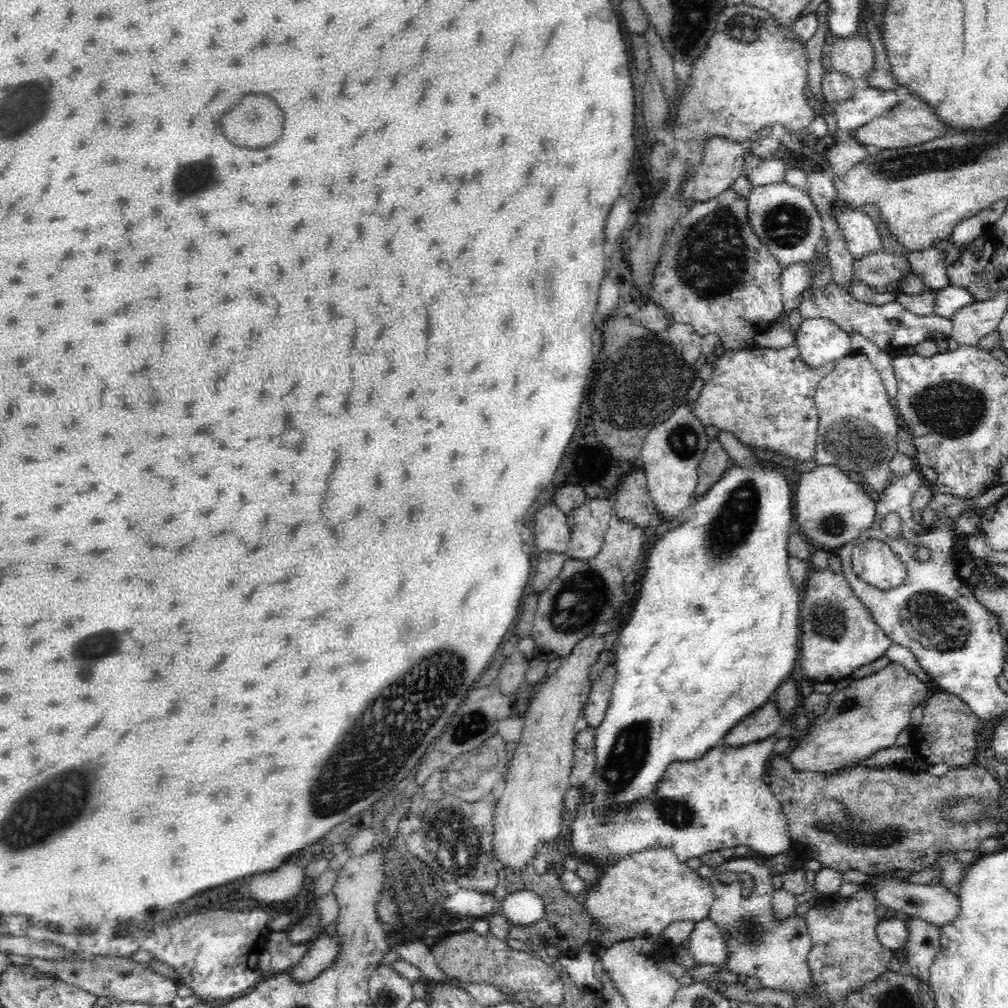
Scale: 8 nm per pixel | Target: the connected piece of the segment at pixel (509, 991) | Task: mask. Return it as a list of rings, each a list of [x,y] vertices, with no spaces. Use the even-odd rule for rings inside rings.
[[[472,930],[460,934],[444,934],[430,948],[434,960],[438,962],[438,968],[444,972],[448,980],[456,978],[462,984],[490,984],[502,990],[502,994],[506,996],[514,996],[518,990],[522,992],[534,990],[550,1006],[560,1006],[564,1000],[566,990],[556,966],[546,964],[536,954],[526,954],[508,948],[508,944],[498,940],[492,932],[488,932],[488,936],[478,936]]]

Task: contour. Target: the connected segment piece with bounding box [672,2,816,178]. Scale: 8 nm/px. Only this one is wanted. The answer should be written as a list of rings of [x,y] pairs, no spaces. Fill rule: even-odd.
[[[746,2],[736,4],[736,6],[728,6],[728,8],[724,8],[724,12],[718,16],[718,30],[714,32],[714,36],[712,36],[712,40],[708,42],[706,50],[704,50],[704,52],[694,60],[694,64],[690,66],[690,68],[692,68],[692,78],[688,80],[688,84],[686,84],[686,88],[684,88],[684,96],[680,98],[678,112],[676,112],[676,122],[672,124],[672,134],[674,134],[674,138],[676,138],[676,158],[686,162],[686,170],[684,170],[684,172],[688,172],[688,178],[692,176],[692,172],[694,172],[694,170],[698,168],[698,164],[702,162],[702,154],[704,154],[706,144],[708,144],[710,138],[726,138],[726,140],[730,140],[730,142],[744,144],[746,140],[750,140],[752,134],[758,134],[758,130],[768,128],[768,126],[772,128],[774,124],[784,126],[788,132],[798,132],[798,134],[800,134],[800,132],[804,132],[804,130],[810,126],[810,122],[816,118],[816,112],[810,108],[808,96],[804,94],[804,90],[808,88],[808,82],[810,82],[810,80],[808,80],[808,58],[810,58],[810,54],[808,54],[808,50],[806,50],[806,44],[788,38],[790,32],[792,32],[792,28],[780,26],[778,22],[774,22],[774,18],[772,18],[768,12],[764,12],[762,8],[756,8],[756,6],[748,6]]]

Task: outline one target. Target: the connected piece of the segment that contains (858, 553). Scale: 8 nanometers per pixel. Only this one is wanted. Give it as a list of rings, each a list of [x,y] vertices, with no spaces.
[[[866,540],[854,548],[852,564],[858,578],[864,582],[888,592],[890,588],[898,588],[906,580],[906,566],[900,558],[894,556],[888,544],[880,540]]]

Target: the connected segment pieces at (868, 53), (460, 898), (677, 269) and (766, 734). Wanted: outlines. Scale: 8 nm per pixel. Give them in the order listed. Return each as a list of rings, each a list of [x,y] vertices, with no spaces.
[[[830,38],[830,58],[832,68],[848,78],[852,82],[858,82],[858,86],[868,88],[866,80],[876,70],[874,68],[874,46],[864,38],[848,38],[848,40],[836,40]]]
[[[460,888],[456,894],[448,894],[448,898],[442,898],[442,908],[448,914],[456,914],[462,918],[476,918],[476,920],[490,918],[498,912],[498,908],[502,908],[510,926],[526,926],[526,928],[546,918],[544,900],[534,890],[510,892],[504,898],[504,902],[498,904],[492,894]]]
[[[726,188],[722,194],[718,194],[716,198],[710,198],[708,202],[692,202],[690,206],[686,206],[684,214],[676,220],[672,232],[668,234],[658,262],[654,266],[652,272],[652,288],[654,292],[658,292],[660,296],[660,306],[666,310],[670,324],[690,324],[702,338],[706,334],[718,334],[718,342],[722,344],[724,352],[728,350],[740,350],[740,348],[754,348],[756,346],[756,336],[766,332],[768,328],[774,326],[774,322],[780,318],[782,310],[784,310],[784,300],[782,300],[782,268],[780,262],[776,260],[776,256],[772,254],[772,250],[758,238],[758,234],[754,232],[750,218],[748,218],[748,200],[742,200],[740,196],[736,196],[736,192],[732,188]]]
[[[774,700],[766,702],[762,708],[758,708],[754,714],[744,718],[740,724],[736,724],[726,736],[724,736],[724,746],[748,746],[756,742],[764,742],[766,738],[772,738],[778,728],[786,720],[780,718],[780,708]]]

